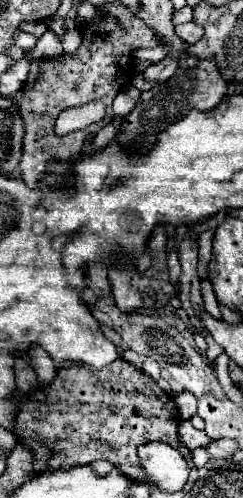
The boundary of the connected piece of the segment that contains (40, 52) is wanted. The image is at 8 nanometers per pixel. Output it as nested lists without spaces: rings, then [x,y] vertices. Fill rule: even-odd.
[[[49,27],[32,49],[32,55],[36,58],[55,58],[55,56],[60,56],[63,52],[62,43]]]

